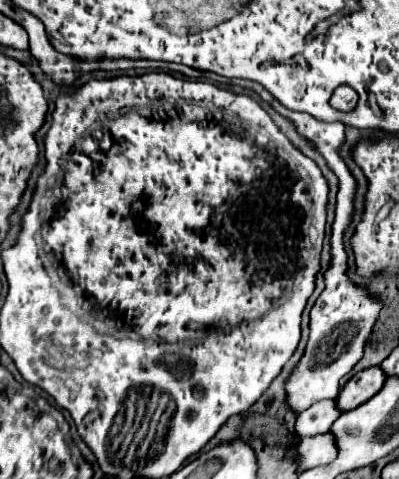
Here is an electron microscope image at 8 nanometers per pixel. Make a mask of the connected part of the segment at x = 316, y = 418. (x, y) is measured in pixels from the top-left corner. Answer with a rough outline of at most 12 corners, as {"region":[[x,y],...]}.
{"region":[[336,399],[298,415],[298,437],[324,433],[342,415]]}

